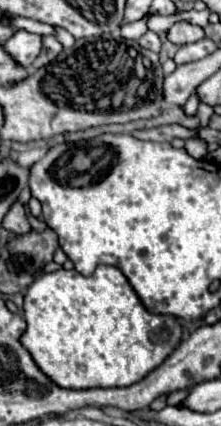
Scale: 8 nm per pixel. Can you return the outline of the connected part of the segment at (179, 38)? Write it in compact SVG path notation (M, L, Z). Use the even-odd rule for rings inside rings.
M176 23L170 31L168 31L168 39L176 45L186 45L186 43L194 43L204 39L204 29L192 23Z

